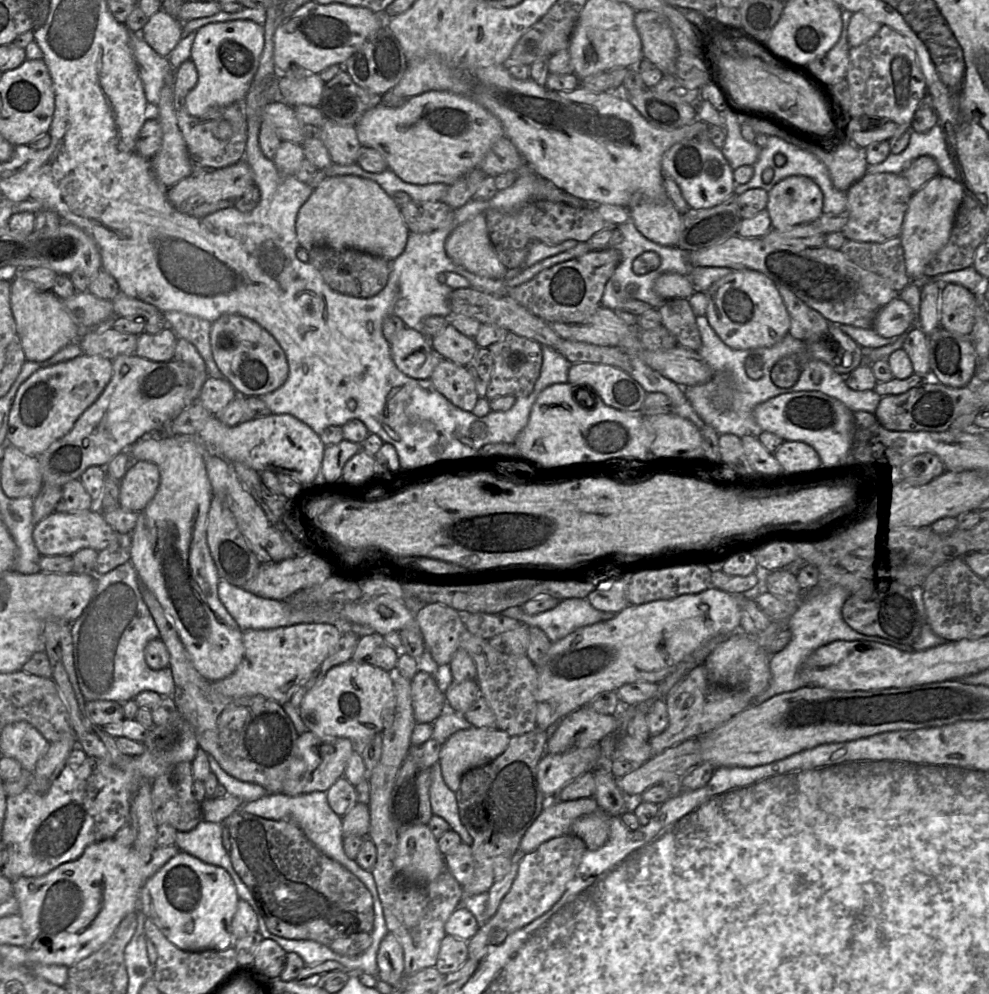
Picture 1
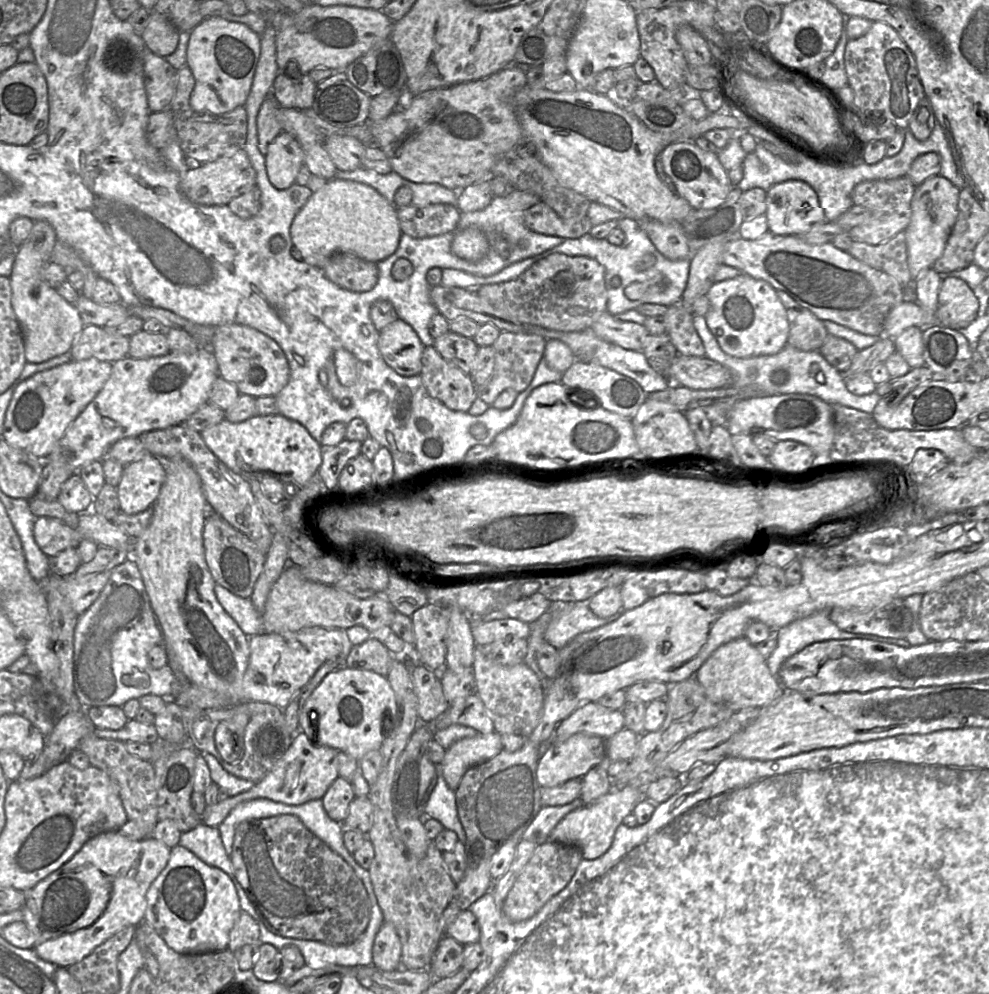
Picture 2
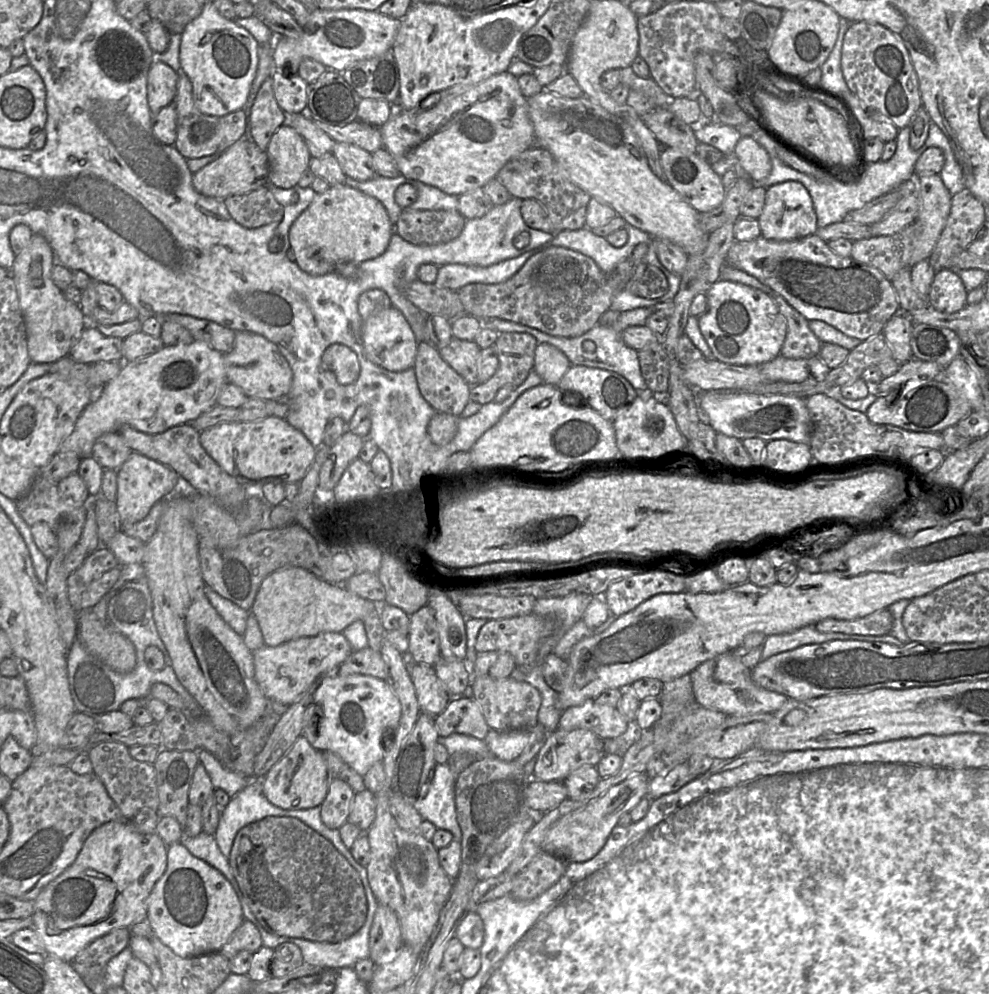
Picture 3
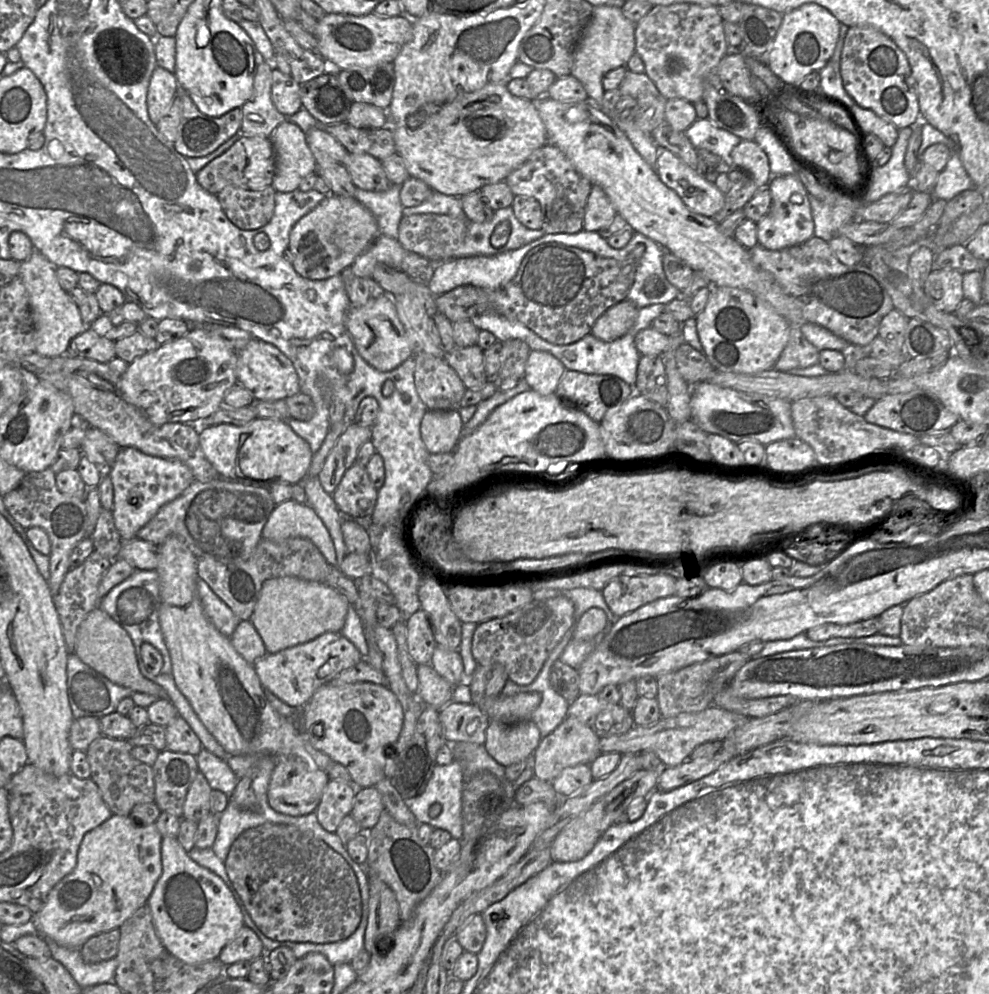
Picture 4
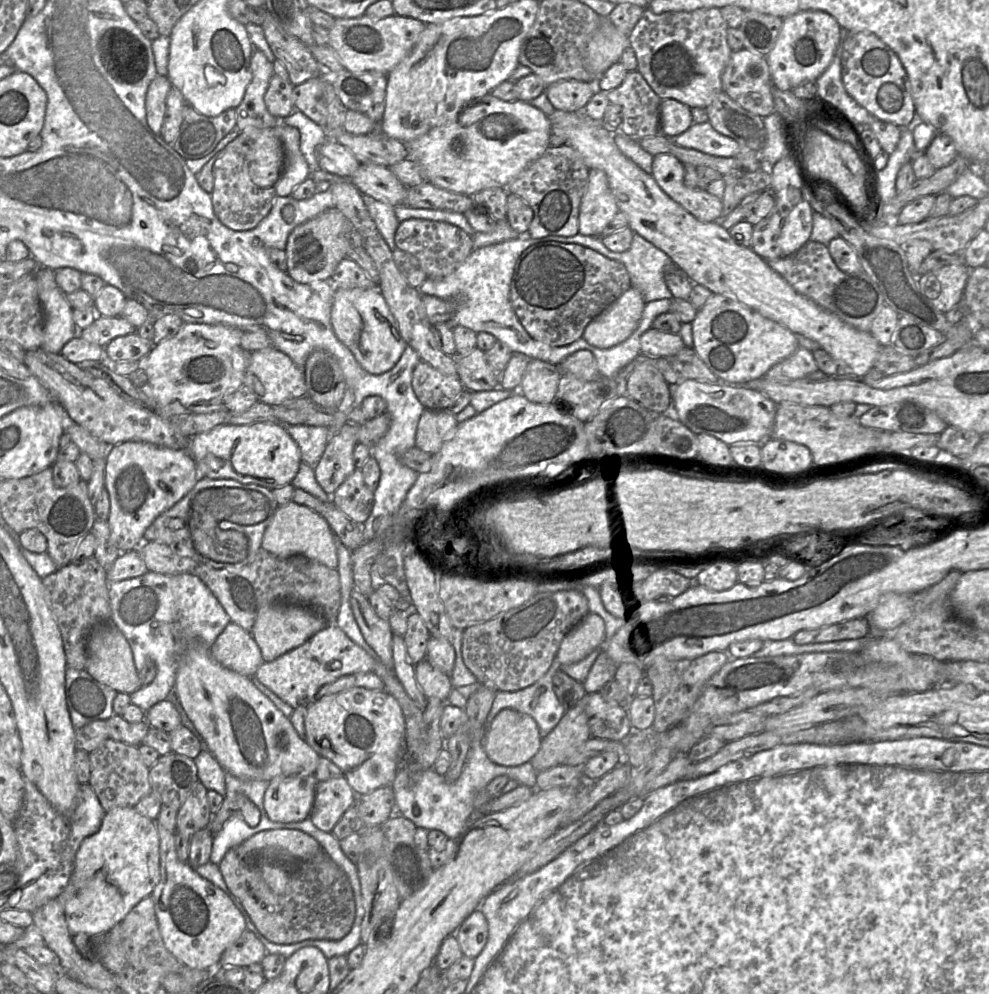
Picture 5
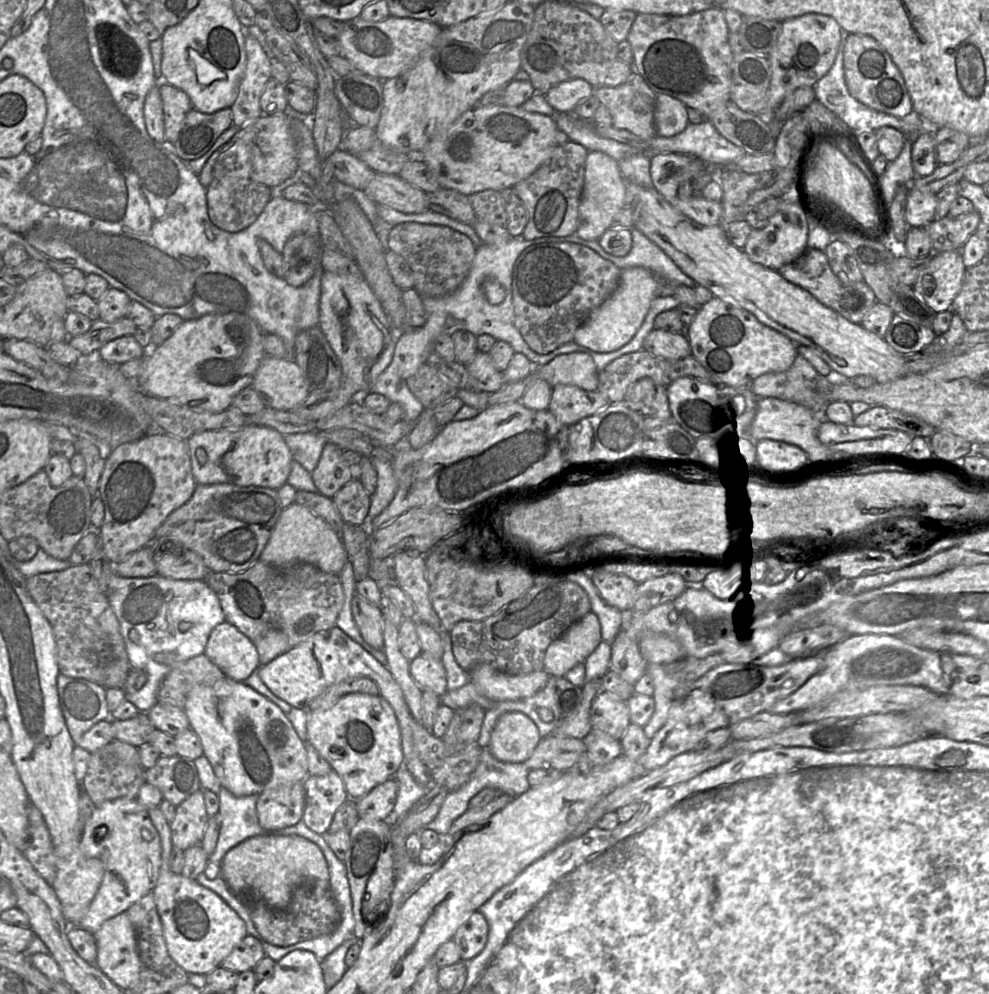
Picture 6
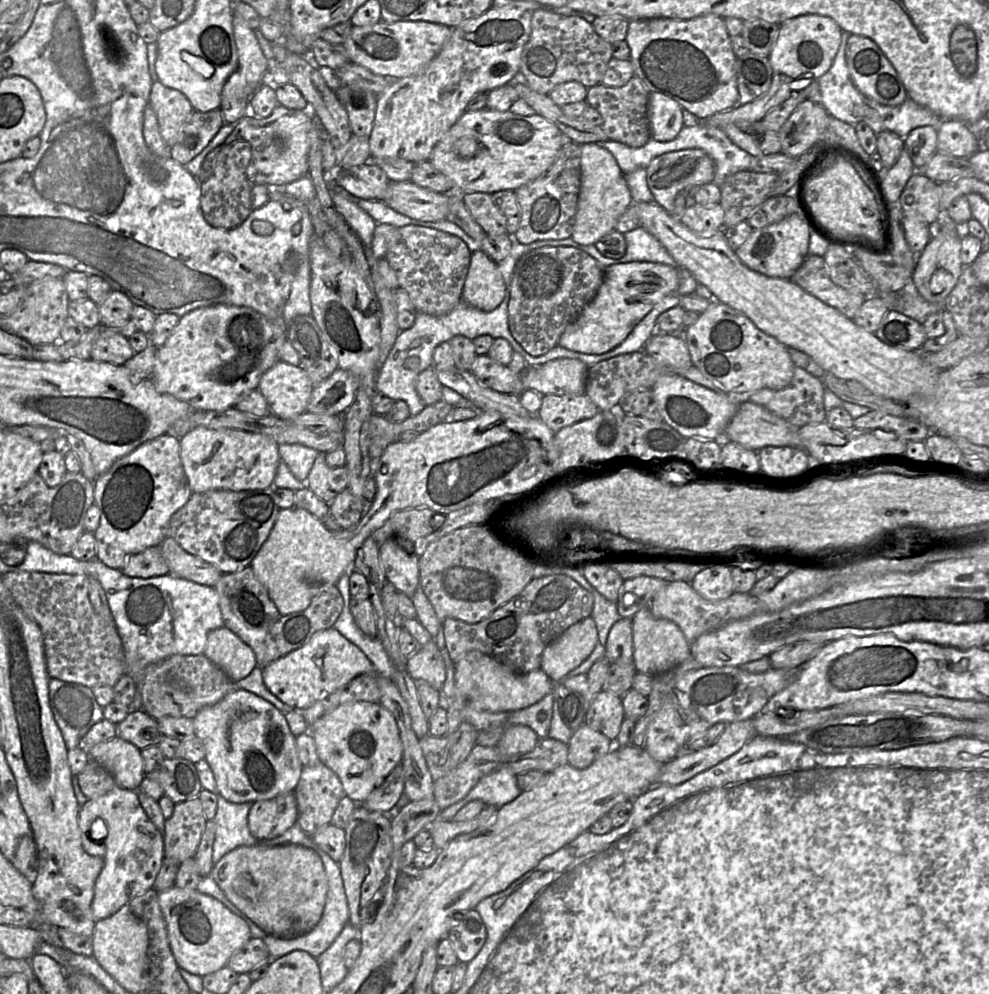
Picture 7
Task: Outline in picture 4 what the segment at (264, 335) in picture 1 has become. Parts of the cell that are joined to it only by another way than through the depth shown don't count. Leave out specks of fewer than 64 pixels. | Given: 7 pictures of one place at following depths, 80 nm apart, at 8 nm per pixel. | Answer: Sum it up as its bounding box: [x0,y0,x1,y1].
[236,338,300,401]

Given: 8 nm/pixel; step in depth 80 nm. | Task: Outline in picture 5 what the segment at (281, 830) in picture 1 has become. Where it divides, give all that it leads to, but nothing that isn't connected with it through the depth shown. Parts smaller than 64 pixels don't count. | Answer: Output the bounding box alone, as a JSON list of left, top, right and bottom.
[219,848,356,944]

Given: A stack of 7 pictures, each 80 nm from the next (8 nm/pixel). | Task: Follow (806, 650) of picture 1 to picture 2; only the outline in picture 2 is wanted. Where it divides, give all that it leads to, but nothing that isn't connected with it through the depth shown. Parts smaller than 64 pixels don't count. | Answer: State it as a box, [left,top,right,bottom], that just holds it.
[766,609,910,677]

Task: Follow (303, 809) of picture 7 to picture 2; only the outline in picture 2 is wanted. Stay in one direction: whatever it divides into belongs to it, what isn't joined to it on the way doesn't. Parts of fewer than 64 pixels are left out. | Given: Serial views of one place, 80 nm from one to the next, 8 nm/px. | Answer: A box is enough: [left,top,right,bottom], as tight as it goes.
[321,776,355,823]

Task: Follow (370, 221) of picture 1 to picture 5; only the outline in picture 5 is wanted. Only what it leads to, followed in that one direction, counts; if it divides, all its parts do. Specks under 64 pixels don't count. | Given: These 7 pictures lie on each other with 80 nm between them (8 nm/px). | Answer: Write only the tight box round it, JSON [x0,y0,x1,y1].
[285,208,351,284]

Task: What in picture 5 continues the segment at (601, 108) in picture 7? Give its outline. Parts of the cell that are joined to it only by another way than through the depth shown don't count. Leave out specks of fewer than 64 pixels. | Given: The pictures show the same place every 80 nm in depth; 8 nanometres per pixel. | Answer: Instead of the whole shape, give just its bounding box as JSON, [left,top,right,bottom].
[607,72,662,141]

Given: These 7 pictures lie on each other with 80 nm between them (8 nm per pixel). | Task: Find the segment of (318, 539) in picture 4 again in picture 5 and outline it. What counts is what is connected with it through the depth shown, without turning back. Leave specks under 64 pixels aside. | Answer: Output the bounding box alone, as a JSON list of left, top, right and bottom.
[261,500,338,569]

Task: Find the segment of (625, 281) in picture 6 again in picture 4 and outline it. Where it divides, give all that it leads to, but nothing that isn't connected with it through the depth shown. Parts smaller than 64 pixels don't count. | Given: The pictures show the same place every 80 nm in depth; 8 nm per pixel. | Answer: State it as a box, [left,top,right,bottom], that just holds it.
[591,299,639,342]

